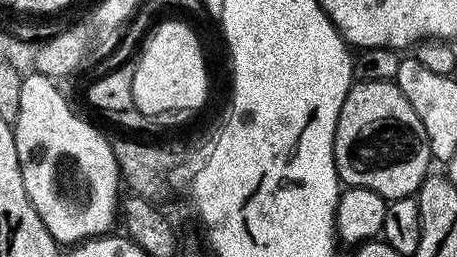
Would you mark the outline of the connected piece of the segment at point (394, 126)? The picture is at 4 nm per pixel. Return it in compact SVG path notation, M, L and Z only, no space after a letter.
M356 81L348 90L337 116L335 129L335 167L344 187L369 188L385 199L409 198L418 195L421 184L432 169L433 159L429 148L429 136L425 136L425 124L421 124L413 104L405 100L401 88L394 82Z

